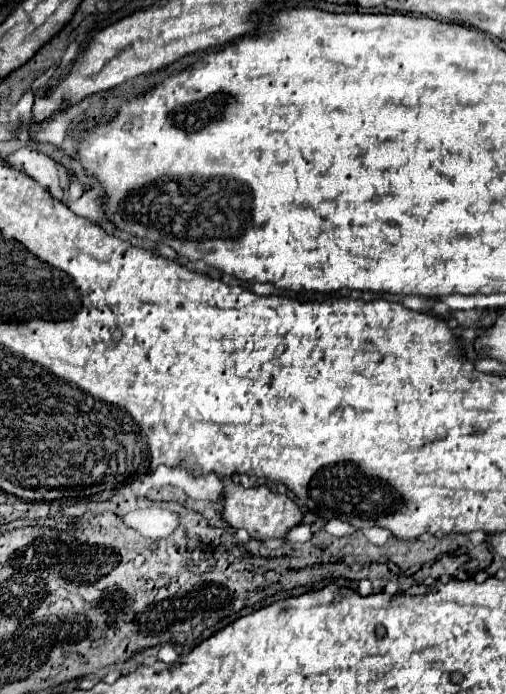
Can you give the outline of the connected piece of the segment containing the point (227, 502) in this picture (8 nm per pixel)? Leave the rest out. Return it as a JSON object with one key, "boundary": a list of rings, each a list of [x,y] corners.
{"boundary":[[[223,480],[225,484],[225,498],[223,498],[223,520],[231,528],[245,528],[251,538],[255,540],[267,540],[267,538],[281,538],[285,540],[287,532],[301,524],[303,512],[301,508],[287,498],[285,494],[271,492],[267,486],[257,486],[257,488],[243,488],[239,484],[233,484],[231,480]]]}

